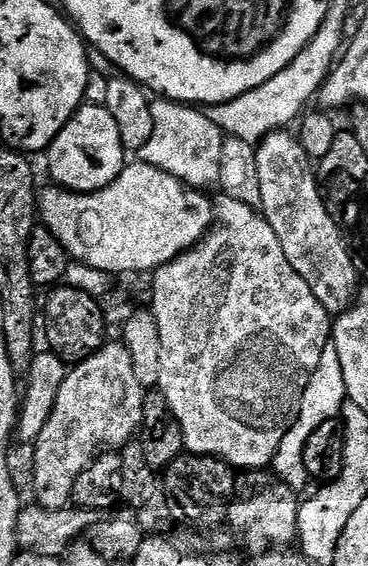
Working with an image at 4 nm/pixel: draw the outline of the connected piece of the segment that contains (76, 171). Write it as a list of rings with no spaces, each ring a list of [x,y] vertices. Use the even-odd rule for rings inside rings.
[[[81,106],[71,121],[67,121],[59,137],[55,137],[48,149],[47,158],[49,175],[53,178],[50,180],[67,191],[82,193],[98,191],[111,185],[111,181],[115,181],[127,166],[127,152],[119,137],[119,127],[105,106]]]

